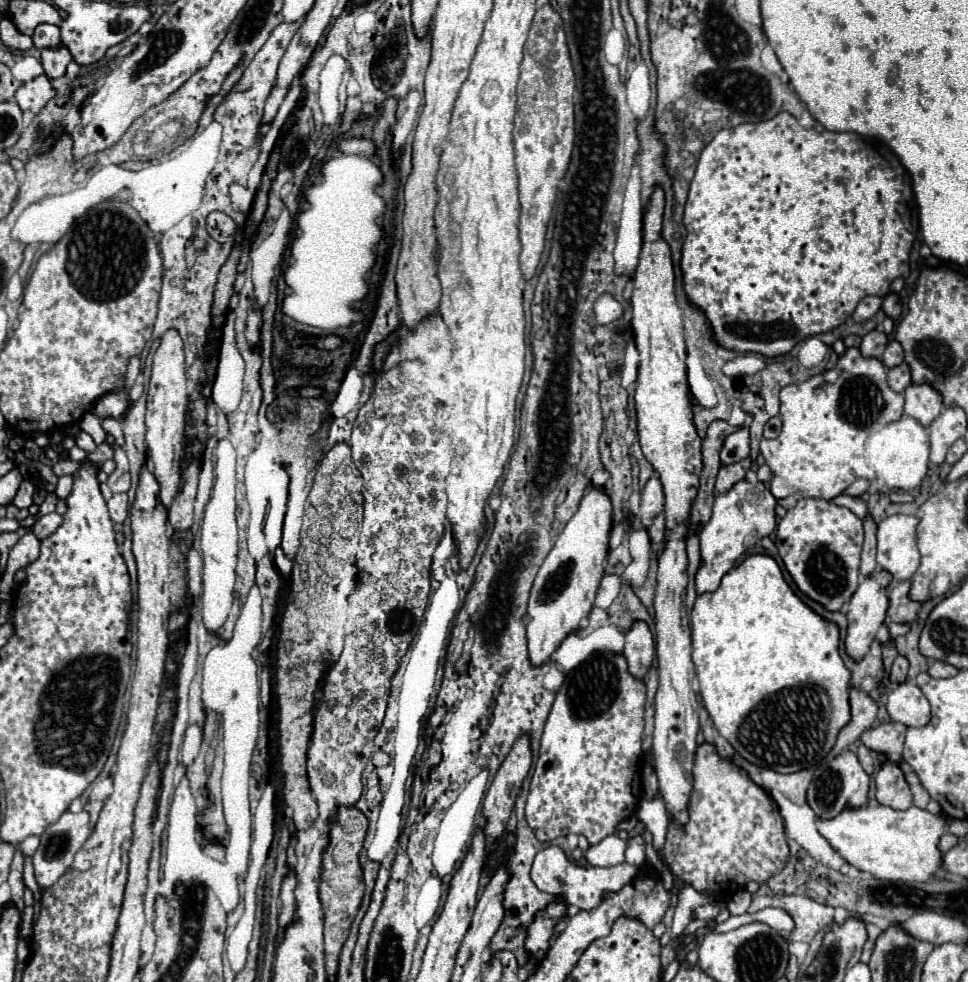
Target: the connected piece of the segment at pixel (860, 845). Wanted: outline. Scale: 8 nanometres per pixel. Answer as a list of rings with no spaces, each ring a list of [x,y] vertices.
[[[885,805],[847,807],[835,819],[817,817],[819,833],[849,865],[887,881],[931,881],[931,873],[941,867],[937,843],[945,827],[947,823],[941,815],[933,815],[915,805],[905,811],[895,811]]]

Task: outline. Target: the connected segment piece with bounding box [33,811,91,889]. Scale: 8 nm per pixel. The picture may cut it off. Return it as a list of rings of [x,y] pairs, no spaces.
[[[65,811],[59,821],[51,823],[47,827],[47,831],[43,831],[41,843],[33,855],[35,877],[37,877],[37,885],[41,889],[51,887],[63,875],[63,871],[67,871],[67,867],[73,863],[75,853],[83,847],[83,843],[89,839],[89,835],[91,835],[91,825],[89,825],[89,813],[87,811],[81,811],[81,813]]]

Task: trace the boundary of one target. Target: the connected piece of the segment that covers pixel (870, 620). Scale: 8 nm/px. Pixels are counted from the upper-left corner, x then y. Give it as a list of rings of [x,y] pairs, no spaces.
[[[887,571],[873,573],[873,575],[869,575],[869,577],[863,579],[863,583],[855,591],[853,599],[849,601],[845,651],[847,651],[847,655],[851,659],[855,659],[855,663],[859,663],[859,659],[863,659],[863,655],[869,651],[869,645],[873,643],[879,627],[885,621],[885,611],[887,611],[887,605],[889,605],[889,599],[887,599],[887,585],[889,585],[889,581],[891,581],[891,575]]]

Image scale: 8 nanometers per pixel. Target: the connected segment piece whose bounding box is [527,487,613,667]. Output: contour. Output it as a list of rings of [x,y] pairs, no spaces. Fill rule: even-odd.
[[[589,487],[577,513],[561,531],[551,553],[543,561],[529,597],[529,623],[527,623],[527,649],[531,665],[539,667],[549,661],[551,653],[561,645],[561,641],[579,629],[583,617],[593,609],[595,593],[603,577],[603,565],[609,555],[609,533],[611,533],[611,501],[595,487]]]

